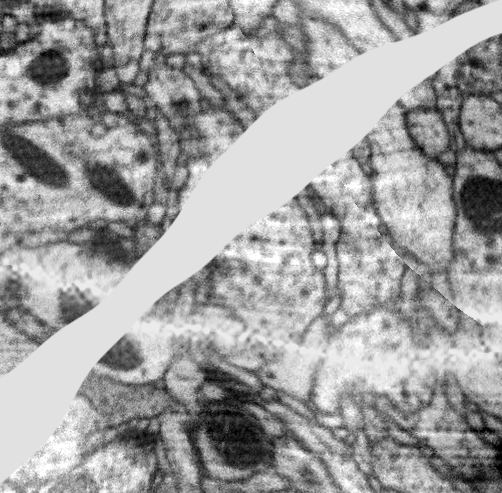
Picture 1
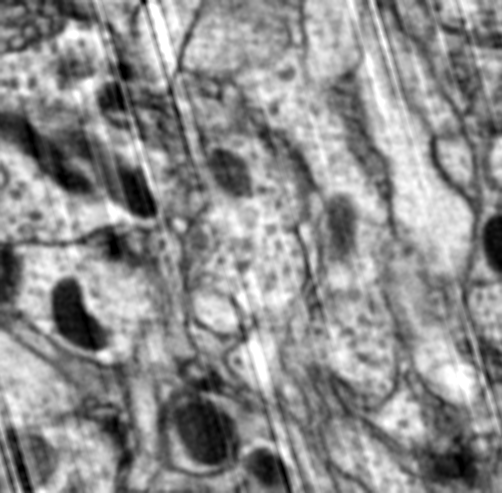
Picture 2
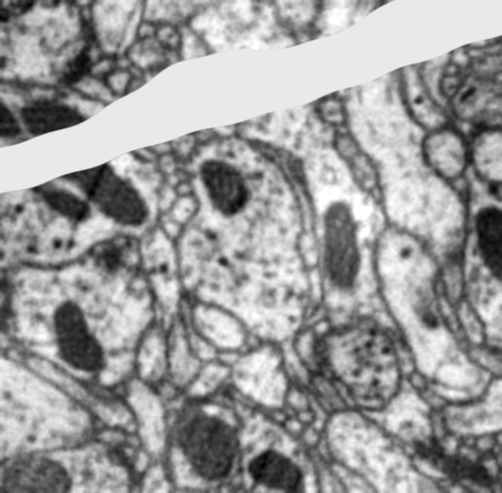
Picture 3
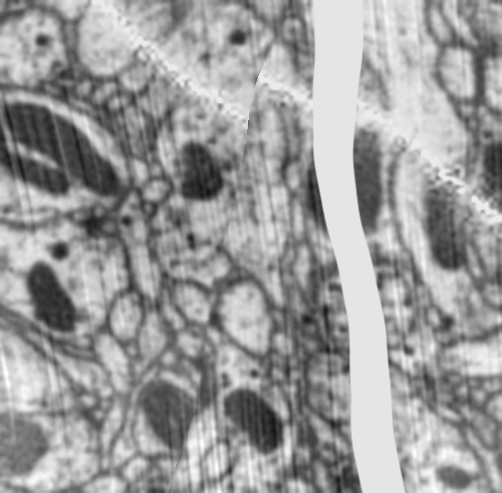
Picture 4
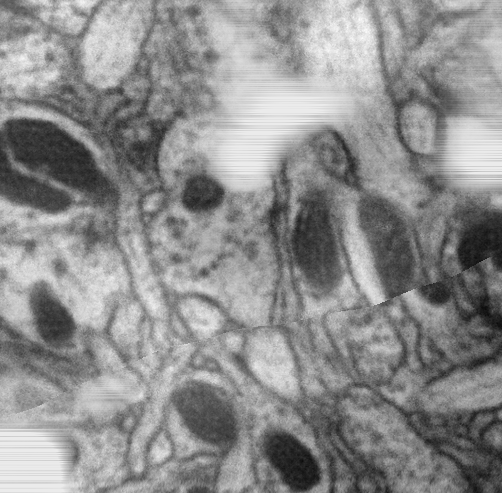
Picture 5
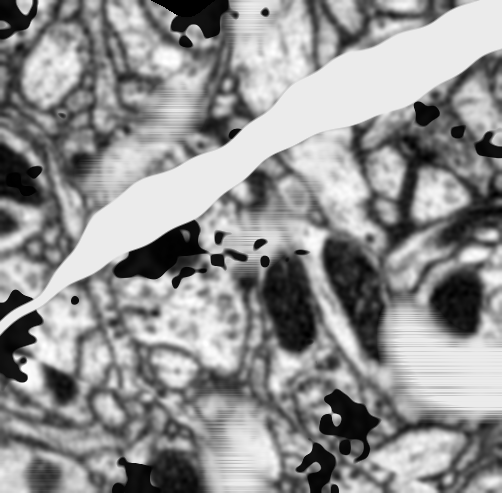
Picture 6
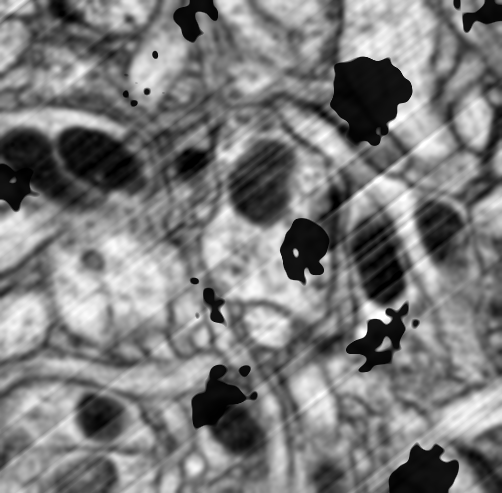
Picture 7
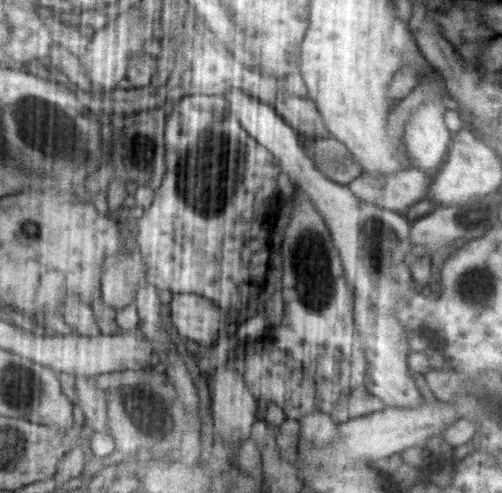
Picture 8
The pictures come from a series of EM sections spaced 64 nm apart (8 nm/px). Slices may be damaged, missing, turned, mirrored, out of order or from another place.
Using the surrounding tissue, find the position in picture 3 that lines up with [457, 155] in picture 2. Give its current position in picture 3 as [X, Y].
[448, 153]

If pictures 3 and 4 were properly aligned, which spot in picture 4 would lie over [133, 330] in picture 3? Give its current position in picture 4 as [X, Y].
[107, 298]

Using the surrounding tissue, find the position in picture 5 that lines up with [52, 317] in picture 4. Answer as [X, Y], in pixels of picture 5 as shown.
[51, 335]

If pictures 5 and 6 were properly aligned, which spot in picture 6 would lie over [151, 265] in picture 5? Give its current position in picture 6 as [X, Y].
[119, 312]

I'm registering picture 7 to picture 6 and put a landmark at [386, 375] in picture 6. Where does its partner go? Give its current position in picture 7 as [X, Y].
[472, 322]

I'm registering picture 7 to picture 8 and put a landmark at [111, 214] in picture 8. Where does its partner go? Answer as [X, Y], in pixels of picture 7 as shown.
[171, 235]

